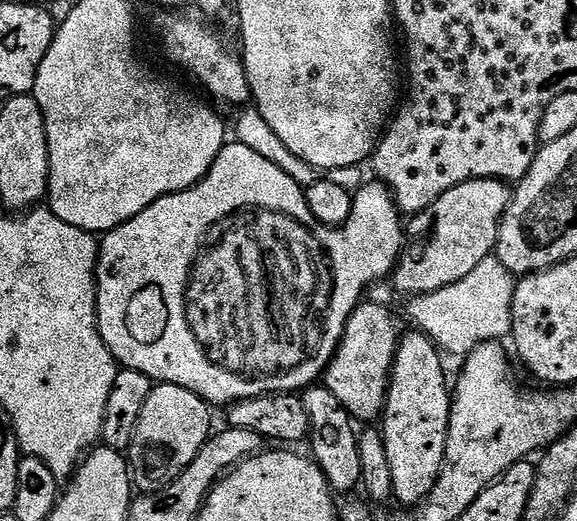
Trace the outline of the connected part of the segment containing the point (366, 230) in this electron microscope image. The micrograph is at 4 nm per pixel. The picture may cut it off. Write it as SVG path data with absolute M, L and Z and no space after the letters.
M232 140L222 148L222 152L218 152L210 172L197 186L154 200L150 208L103 235L99 239L100 253L96 259L96 319L102 340L116 357L117 363L125 370L150 376L153 383L178 384L213 407L221 408L263 394L303 392L319 383L340 346L347 321L367 295L364 293L368 286L395 271L405 246L404 234L400 231L402 215L396 209L392 191L379 181L369 181L355 191L352 211L342 228L321 226L306 204L304 191L305 187L290 180L290 176L286 176L278 164L270 164L270 160L258 156L258 152L246 148L246 144Z

